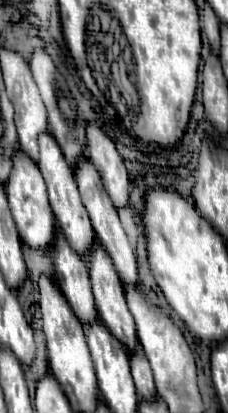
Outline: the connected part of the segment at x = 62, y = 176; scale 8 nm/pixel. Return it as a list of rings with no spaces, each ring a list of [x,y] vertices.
[[[45,132],[41,134],[39,138],[39,170],[45,178],[45,184],[47,184],[47,192],[49,192],[49,204],[53,208],[53,214],[55,214],[55,220],[57,220],[57,226],[61,230],[61,234],[65,236],[65,240],[69,242],[69,246],[79,254],[79,256],[85,256],[93,242],[95,242],[95,232],[93,232],[93,226],[89,222],[89,216],[87,216],[87,210],[79,198],[79,192],[77,192],[77,184],[75,184],[75,176],[73,176],[73,168],[69,166],[69,162],[65,162],[65,156],[61,154],[61,148],[57,146],[55,138]]]

